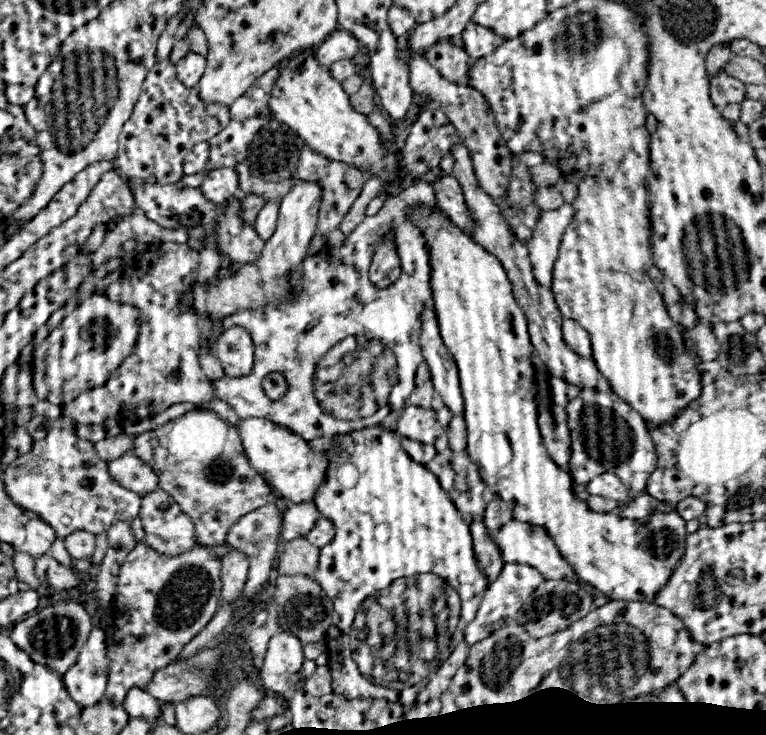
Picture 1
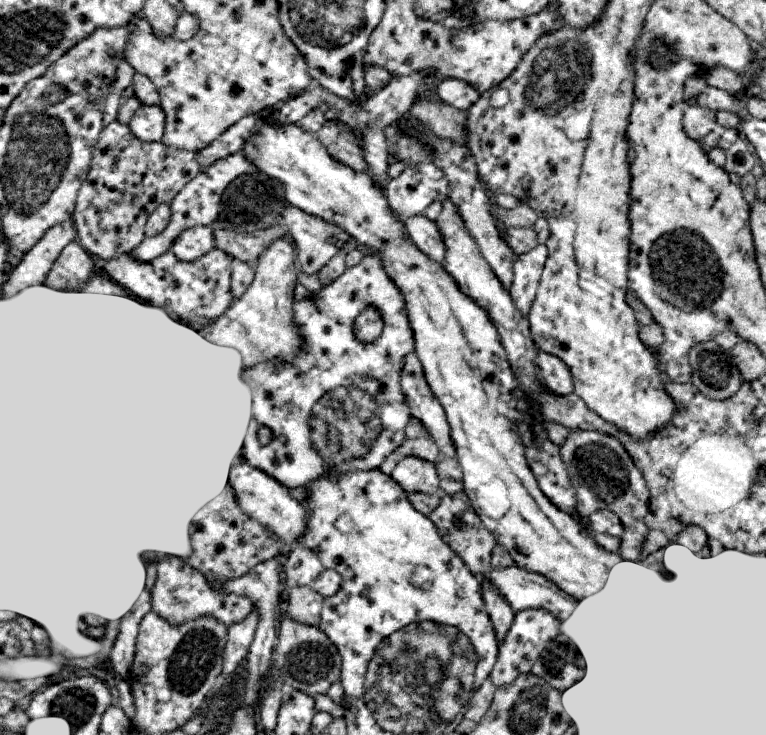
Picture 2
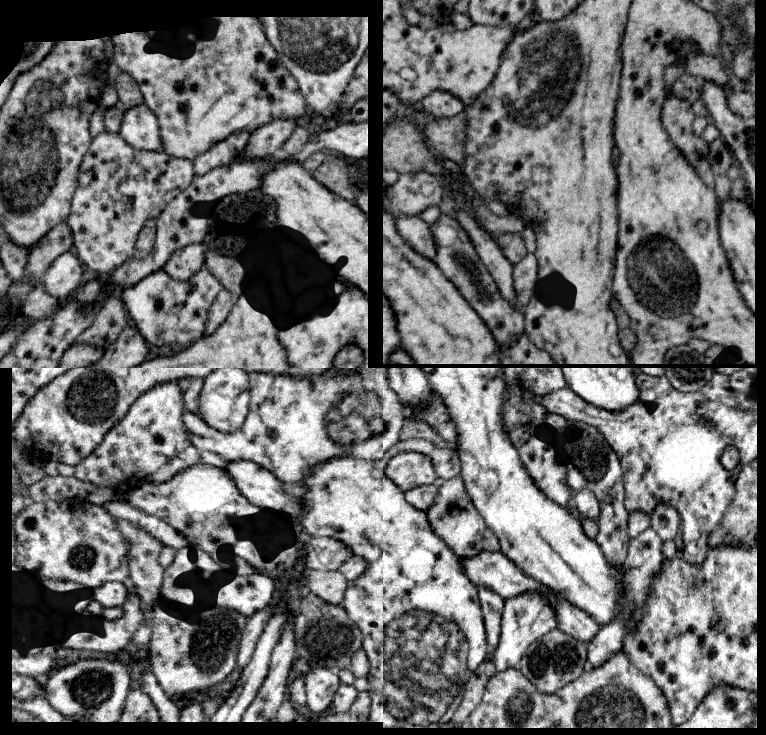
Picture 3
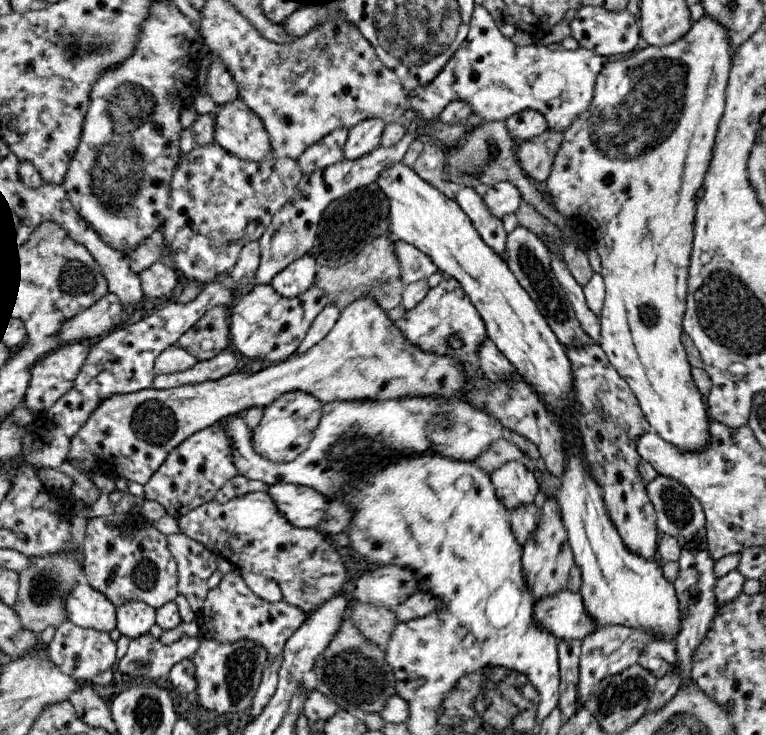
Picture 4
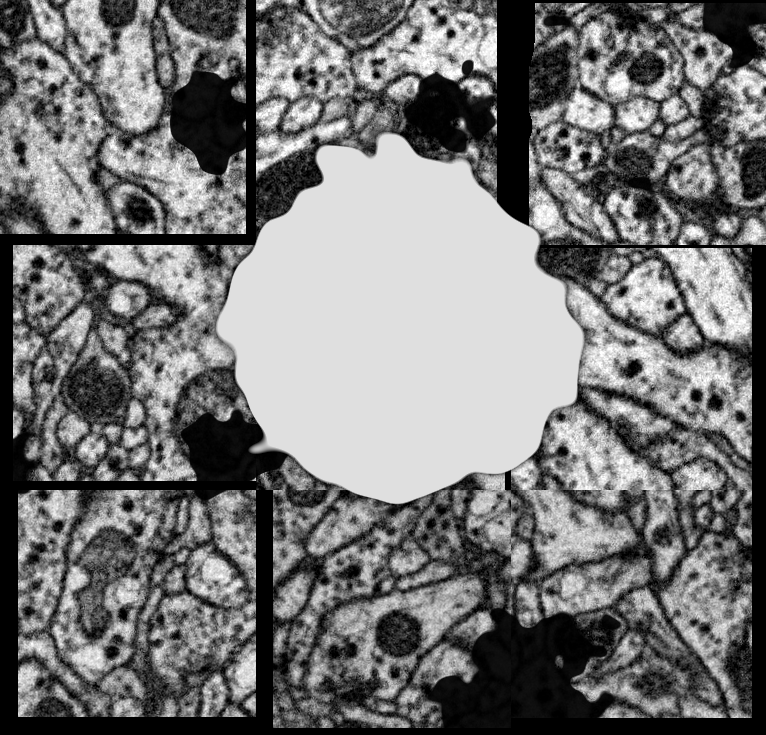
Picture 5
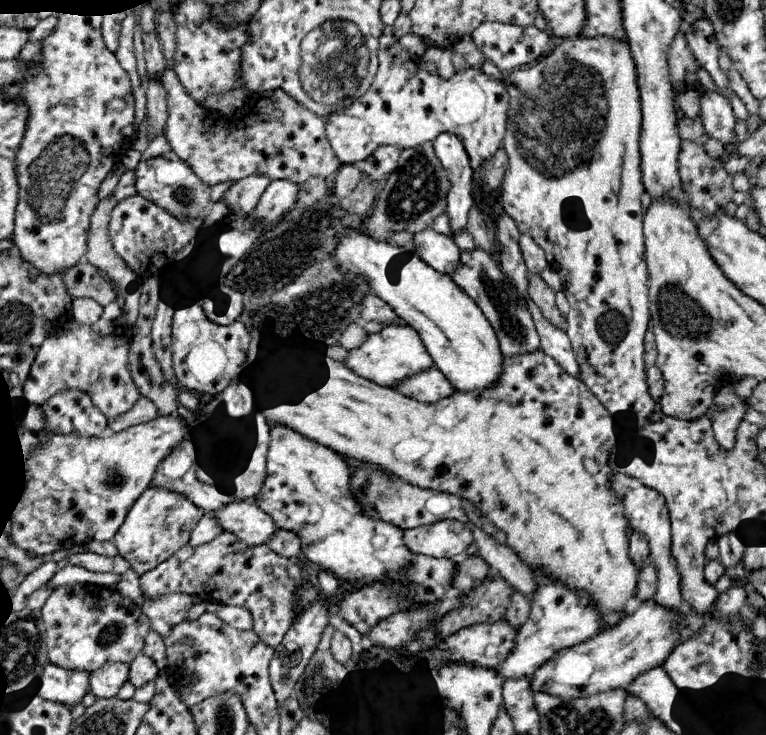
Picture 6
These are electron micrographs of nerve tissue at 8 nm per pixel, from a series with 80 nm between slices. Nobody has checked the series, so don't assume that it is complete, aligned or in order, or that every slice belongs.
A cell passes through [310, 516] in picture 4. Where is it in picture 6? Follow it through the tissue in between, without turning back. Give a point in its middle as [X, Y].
[255, 528]

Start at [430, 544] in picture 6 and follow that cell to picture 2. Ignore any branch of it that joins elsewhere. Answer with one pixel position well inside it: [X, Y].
[411, 474]

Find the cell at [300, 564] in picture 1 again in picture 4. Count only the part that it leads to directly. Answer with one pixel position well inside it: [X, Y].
[375, 623]

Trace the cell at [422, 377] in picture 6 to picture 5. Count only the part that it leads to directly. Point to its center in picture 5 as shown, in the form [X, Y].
[682, 336]

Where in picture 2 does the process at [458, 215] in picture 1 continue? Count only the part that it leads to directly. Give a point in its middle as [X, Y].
[423, 234]

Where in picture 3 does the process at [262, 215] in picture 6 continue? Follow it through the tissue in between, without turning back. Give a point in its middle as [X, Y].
[268, 139]

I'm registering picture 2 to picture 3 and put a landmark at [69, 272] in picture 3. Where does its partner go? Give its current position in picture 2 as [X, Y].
[74, 261]

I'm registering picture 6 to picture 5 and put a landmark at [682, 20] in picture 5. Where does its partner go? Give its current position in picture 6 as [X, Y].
[143, 582]

